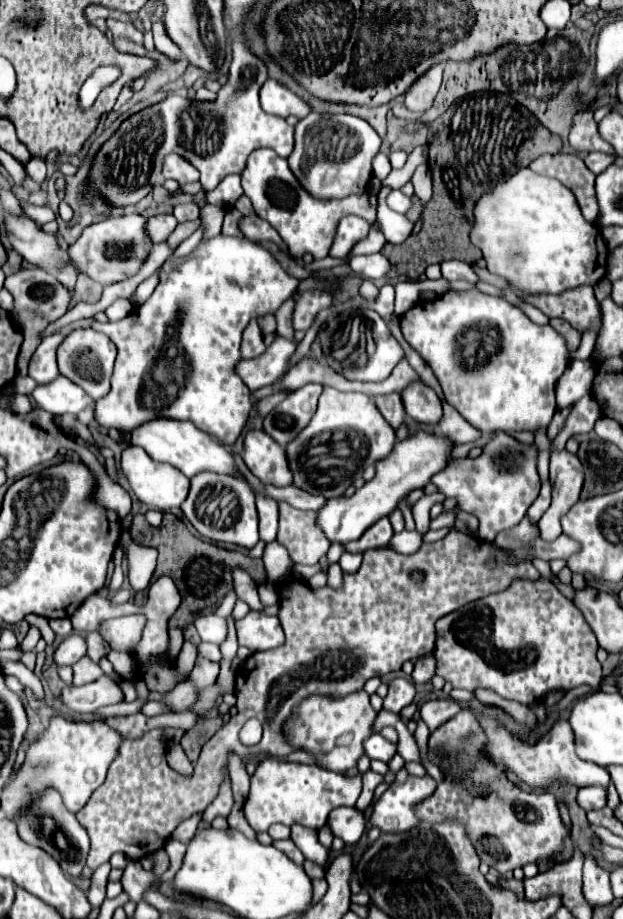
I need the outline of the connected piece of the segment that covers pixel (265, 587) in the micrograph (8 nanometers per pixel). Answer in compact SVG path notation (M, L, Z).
M260 583L258 585L258 593L260 593L260 601L264 605L278 605L280 603L280 595L278 595L278 587L272 583Z

